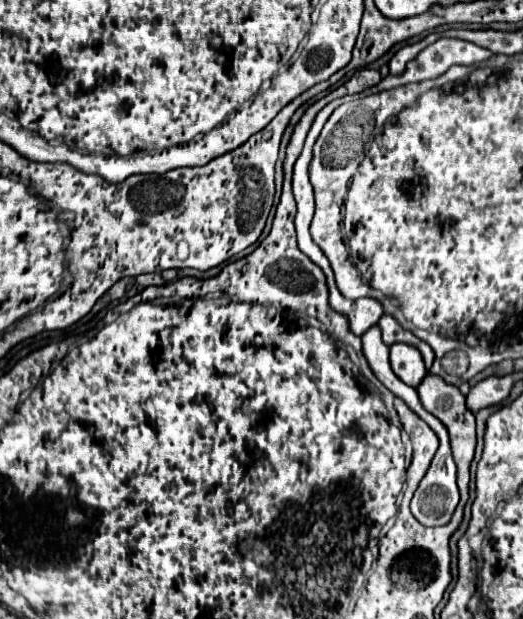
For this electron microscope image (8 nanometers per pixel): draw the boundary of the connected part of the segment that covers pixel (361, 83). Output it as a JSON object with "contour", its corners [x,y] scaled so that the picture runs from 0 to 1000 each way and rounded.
{"contour":[[[694,110],[694,113],[683,113],[683,116],[671,123],[671,129],[663,129],[656,139],[648,139],[648,142],[637,145],[637,149],[641,149],[641,158],[652,158],[652,155],[660,155],[660,152],[683,152],[683,149],[706,142],[706,139],[725,136],[725,129],[728,129],[728,123],[725,123],[721,113],[702,113],[702,110]]]}

